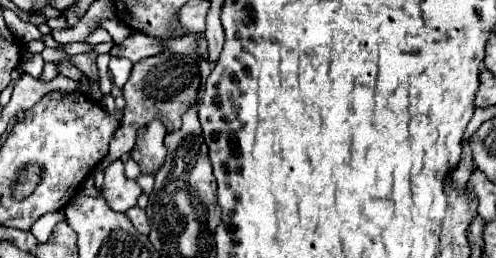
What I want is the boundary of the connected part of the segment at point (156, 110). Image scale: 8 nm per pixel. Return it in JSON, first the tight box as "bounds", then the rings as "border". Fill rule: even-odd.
{"bounds":[100,56,200,170],"border":[[[150,56],[134,64],[132,74],[128,82],[124,84],[124,98],[126,98],[126,108],[124,108],[124,118],[122,126],[116,130],[114,138],[110,140],[110,150],[106,158],[102,158],[100,166],[102,170],[108,168],[110,162],[118,160],[124,152],[130,152],[134,148],[134,132],[136,128],[160,120],[168,132],[174,132],[182,124],[182,114],[190,110],[192,104],[196,104],[196,96],[200,92],[200,70],[198,70],[198,60],[194,56]]]}

